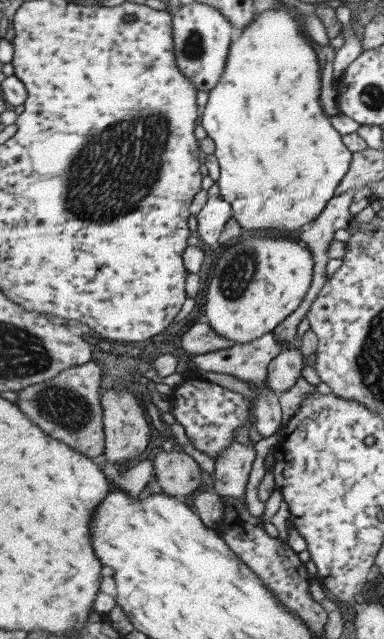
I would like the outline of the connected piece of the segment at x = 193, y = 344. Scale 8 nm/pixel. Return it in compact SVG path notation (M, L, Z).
M196 322L187 328L183 333L183 350L194 355L209 353L234 345L231 340L227 340L211 330L208 323Z

